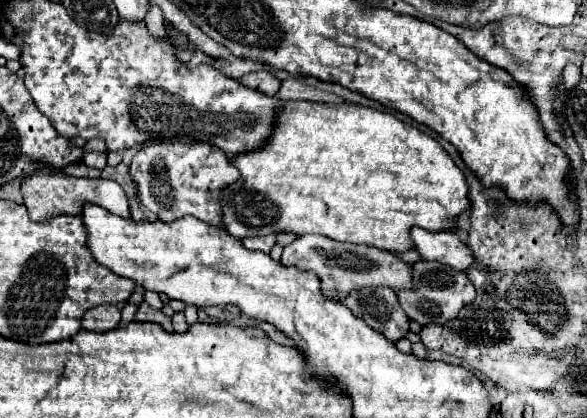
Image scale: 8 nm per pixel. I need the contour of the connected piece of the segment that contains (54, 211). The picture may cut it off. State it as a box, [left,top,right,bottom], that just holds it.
[21,168,131,222]

